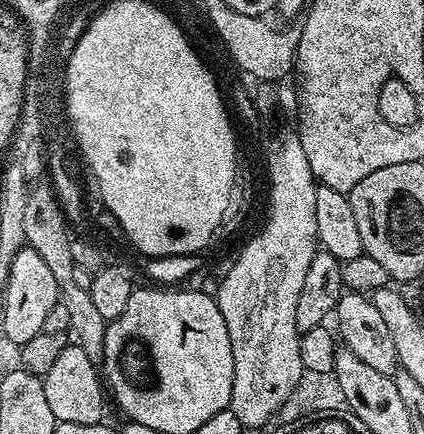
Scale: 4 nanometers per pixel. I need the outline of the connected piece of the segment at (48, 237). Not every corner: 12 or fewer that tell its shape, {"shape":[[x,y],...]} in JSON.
{"shape":[[48,182],[29,187],[25,243],[40,254],[68,316],[66,335],[92,362],[107,321],[75,281],[72,238]]}

